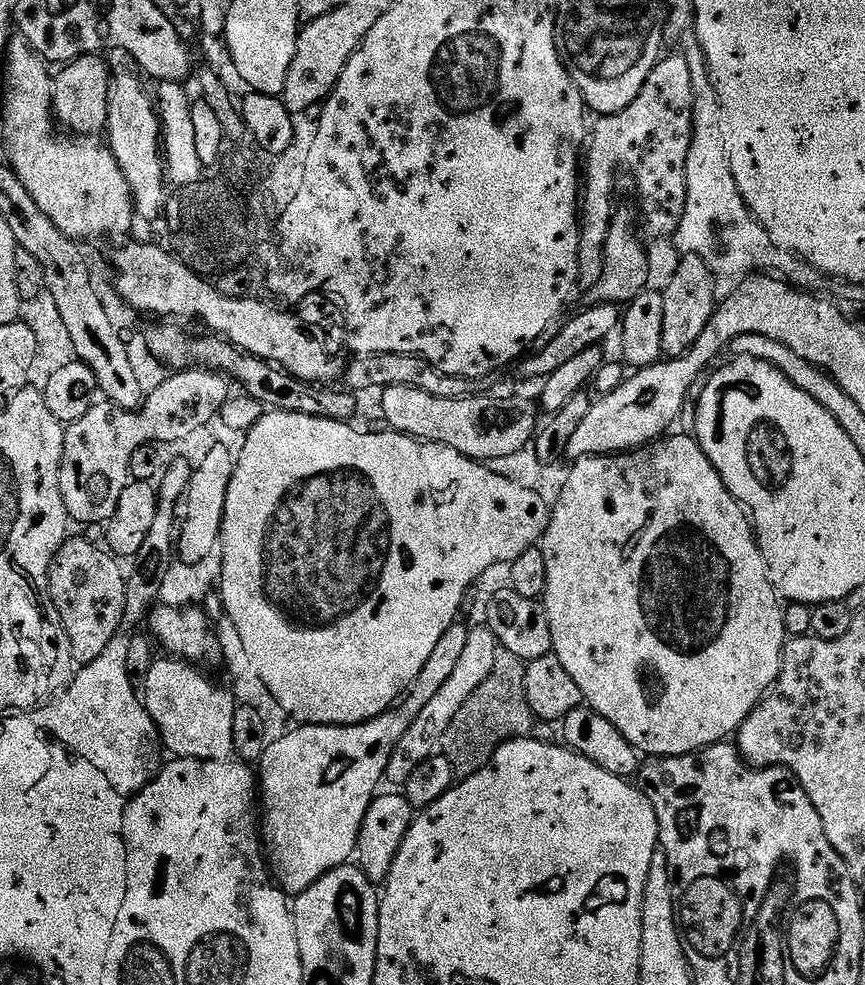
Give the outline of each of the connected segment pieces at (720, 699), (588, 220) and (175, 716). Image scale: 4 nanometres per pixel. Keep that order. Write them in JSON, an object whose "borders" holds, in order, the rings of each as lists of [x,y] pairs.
{"borders":[[[[688,434],[672,435],[653,440],[643,448],[611,456],[583,456],[575,461],[560,488],[560,497],[551,505],[552,517],[538,545],[546,558],[546,590],[542,603],[550,622],[552,652],[558,662],[566,666],[570,678],[578,682],[584,704],[602,714],[606,722],[618,726],[622,735],[645,757],[684,756],[687,752],[699,752],[711,744],[727,741],[779,678],[786,643],[785,609],[772,585],[749,513],[732,497],[700,443]]],[[[665,55],[654,70],[650,70],[650,78],[646,78],[638,98],[634,98],[626,110],[599,117],[602,127],[616,128],[616,132],[596,132],[593,136],[591,133],[586,148],[586,183],[582,188],[578,254],[578,284],[581,289],[592,289],[602,276],[604,243],[608,224],[614,215],[612,195],[616,192],[616,175],[623,168],[636,179],[643,231],[668,238],[679,226],[686,208],[686,158],[690,154],[690,139],[686,138],[685,130],[691,129],[694,122],[693,67],[693,61],[684,56]]],[[[179,658],[157,659],[142,681],[142,703],[160,731],[163,747],[185,760],[231,761],[234,753],[234,714],[238,701],[231,691],[211,684],[199,667]]]]}

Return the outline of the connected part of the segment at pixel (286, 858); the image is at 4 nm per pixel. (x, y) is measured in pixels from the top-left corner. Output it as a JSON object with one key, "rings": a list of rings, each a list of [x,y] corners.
{"rings":[[[457,622],[450,626],[450,630],[446,630],[446,634],[442,634],[437,648],[431,652],[426,666],[413,682],[410,695],[403,701],[404,708],[393,707],[365,724],[311,724],[269,743],[258,764],[262,801],[261,835],[271,875],[285,896],[301,896],[307,888],[314,886],[314,882],[318,882],[318,878],[353,859],[366,810],[370,810],[372,801],[381,791],[380,780],[382,784],[387,777],[394,750],[398,742],[402,742],[402,734],[406,734],[422,706],[426,706],[426,702],[430,702],[430,698],[442,690],[450,673],[458,666],[466,647],[468,629],[467,623]]]}

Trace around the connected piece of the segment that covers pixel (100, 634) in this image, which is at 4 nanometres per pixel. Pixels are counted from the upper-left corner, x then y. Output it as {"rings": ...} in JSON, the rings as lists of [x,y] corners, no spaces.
{"rings":[[[81,538],[65,540],[52,559],[48,571],[48,597],[62,618],[77,665],[94,662],[94,658],[112,644],[111,638],[122,622],[123,607],[126,606],[126,572],[116,564],[119,564],[117,557],[111,552]]]}

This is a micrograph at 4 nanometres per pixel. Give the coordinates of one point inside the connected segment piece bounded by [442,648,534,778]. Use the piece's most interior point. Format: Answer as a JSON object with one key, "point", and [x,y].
{"point":[498,712]}

